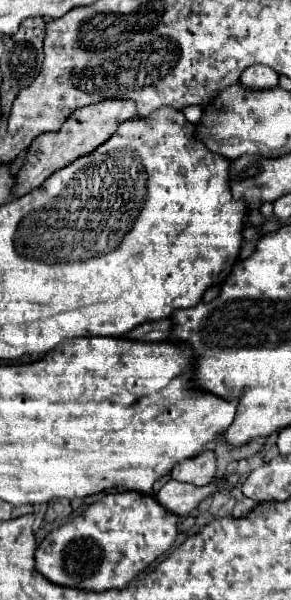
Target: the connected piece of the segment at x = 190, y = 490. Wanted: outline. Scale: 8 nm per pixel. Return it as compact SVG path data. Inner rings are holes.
M168 481L158 493L156 499L160 505L164 505L168 511L176 513L176 515L188 515L194 507L198 507L200 501L204 501L208 495L214 495L216 491L223 489L231 490L234 487L229 482L217 483L213 482L204 487L196 487L196 485L188 485L188 483L180 483L180 481Z

